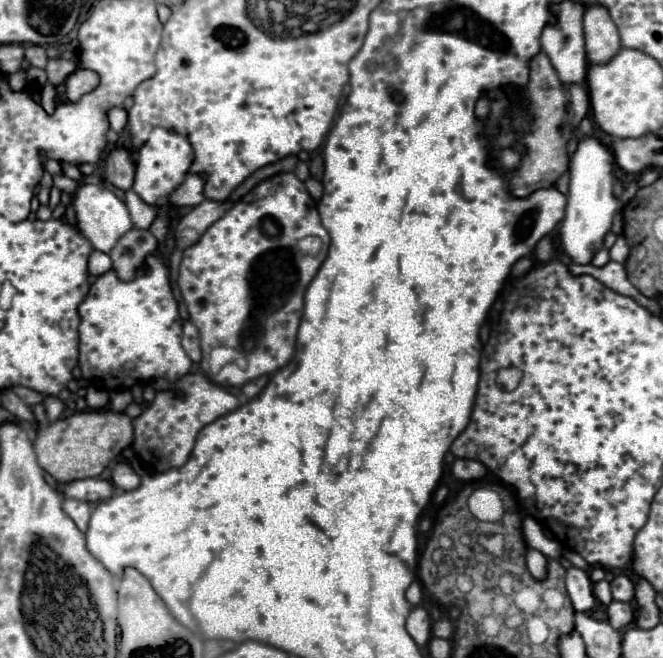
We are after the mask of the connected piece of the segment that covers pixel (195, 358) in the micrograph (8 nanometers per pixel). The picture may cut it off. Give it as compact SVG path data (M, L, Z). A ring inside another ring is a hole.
M184 322L184 334L182 334L182 348L190 356L192 362L200 362L202 352L200 352L200 338L196 332L196 326L192 322Z

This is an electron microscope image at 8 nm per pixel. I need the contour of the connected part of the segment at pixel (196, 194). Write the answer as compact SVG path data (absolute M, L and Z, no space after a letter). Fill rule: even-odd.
M188 174L184 184L172 194L172 204L176 206L198 206L204 202L206 174Z

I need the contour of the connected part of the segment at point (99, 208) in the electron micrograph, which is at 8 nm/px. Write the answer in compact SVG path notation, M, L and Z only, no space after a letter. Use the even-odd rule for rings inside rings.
M84 184L84 186L80 186L78 192L76 192L74 210L76 210L76 222L78 222L80 232L84 236L88 236L88 240L92 242L92 246L96 250L106 252L106 254L114 248L114 244L120 240L120 236L124 236L128 230L134 228L126 204L102 184Z

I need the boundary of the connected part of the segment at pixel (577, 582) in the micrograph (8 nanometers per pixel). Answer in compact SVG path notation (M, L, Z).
M580 568L566 570L566 590L568 590L568 596L570 596L576 612L594 610L596 598L592 592L592 580L584 570L580 570Z

